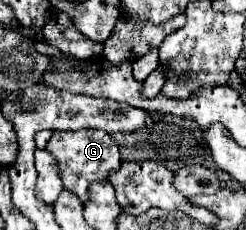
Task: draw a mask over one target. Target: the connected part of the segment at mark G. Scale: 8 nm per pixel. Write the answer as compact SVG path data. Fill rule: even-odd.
M84 129L84 131L54 131L52 139L46 145L46 151L50 151L56 157L58 163L58 175L64 183L64 189L72 195L76 195L82 203L88 201L88 189L90 183L106 183L108 175L116 169L120 169L120 153L116 141L106 131L96 129Z

